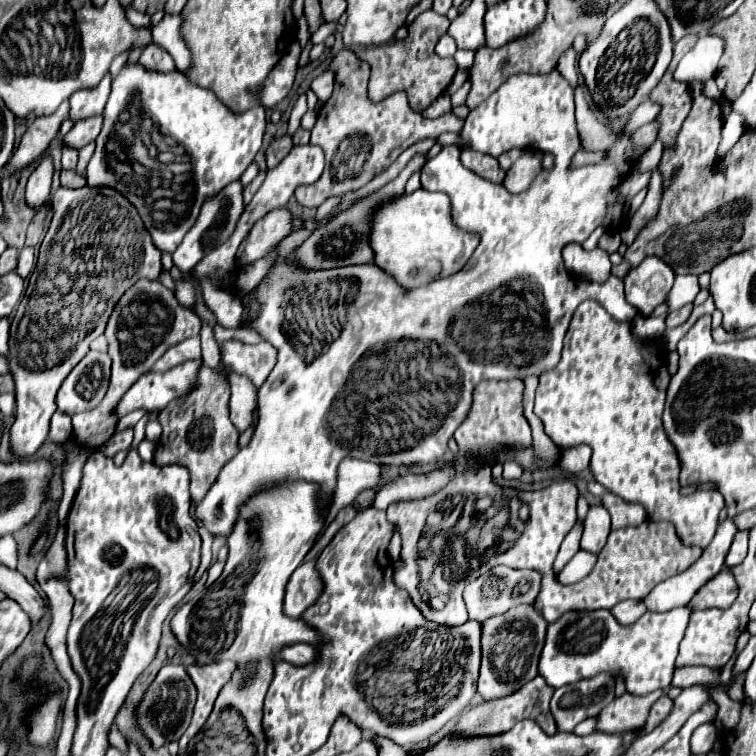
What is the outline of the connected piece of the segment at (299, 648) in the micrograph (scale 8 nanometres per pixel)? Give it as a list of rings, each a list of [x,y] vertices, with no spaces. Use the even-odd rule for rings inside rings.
[[[293,644],[293,646],[287,646],[285,650],[281,650],[281,658],[295,666],[311,664],[317,660],[317,656],[319,656],[319,650],[309,644]]]

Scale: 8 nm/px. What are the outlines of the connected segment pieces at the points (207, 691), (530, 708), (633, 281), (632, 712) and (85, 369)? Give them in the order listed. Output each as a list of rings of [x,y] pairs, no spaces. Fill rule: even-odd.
[[[217,662],[217,664],[205,664],[205,666],[191,664],[191,666],[187,666],[187,670],[199,690],[199,696],[197,696],[193,720],[191,720],[187,732],[179,740],[181,750],[187,748],[187,742],[201,730],[205,720],[209,718],[209,714],[213,710],[213,702],[221,690],[221,686],[229,680],[229,674],[233,674],[233,664],[231,662]]]
[[[537,676],[531,682],[527,682],[525,686],[521,686],[515,694],[507,696],[507,698],[501,698],[497,702],[483,702],[483,704],[475,706],[475,708],[465,710],[451,730],[455,734],[499,734],[499,732],[511,730],[513,724],[519,722],[519,720],[533,718],[541,726],[541,730],[545,734],[555,734],[557,732],[555,722],[553,722],[553,716],[549,712],[551,696],[553,696],[553,688],[541,676]]]
[[[647,256],[639,266],[627,272],[625,298],[633,304],[641,316],[649,316],[659,304],[667,300],[673,286],[675,272],[659,256]]]
[[[655,690],[645,696],[635,696],[635,694],[625,692],[623,696],[615,698],[609,706],[605,706],[605,710],[601,710],[597,730],[615,734],[623,730],[641,728],[649,716],[653,702],[663,694],[665,694],[663,690]]]
[[[89,350],[69,372],[57,392],[57,408],[69,416],[97,406],[109,388],[111,358],[105,352]]]

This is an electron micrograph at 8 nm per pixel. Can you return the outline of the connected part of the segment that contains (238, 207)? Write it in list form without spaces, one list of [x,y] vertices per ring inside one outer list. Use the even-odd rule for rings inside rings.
[[[235,180],[235,182],[227,184],[225,190],[221,190],[221,194],[217,194],[213,198],[207,198],[203,202],[197,222],[191,226],[191,230],[185,234],[183,242],[173,252],[173,262],[177,264],[177,268],[181,272],[191,272],[195,262],[199,262],[205,254],[213,252],[223,242],[227,242],[237,228],[237,222],[239,222],[241,214],[243,214],[243,186],[241,186],[239,180]]]

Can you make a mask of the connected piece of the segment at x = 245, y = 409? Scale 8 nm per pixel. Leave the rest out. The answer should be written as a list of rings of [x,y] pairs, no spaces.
[[[227,366],[223,368],[227,370],[231,384],[231,406],[233,406],[231,418],[237,430],[243,432],[253,420],[253,410],[257,406],[257,388],[249,382],[249,378],[231,372]]]

